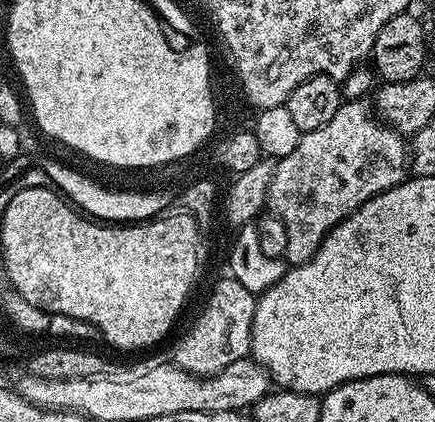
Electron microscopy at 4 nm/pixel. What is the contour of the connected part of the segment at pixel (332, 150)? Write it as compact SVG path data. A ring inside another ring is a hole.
M344 101L343 106L337 108L333 120L325 124L325 128L300 134L297 148L293 148L289 156L275 162L273 180L267 193L267 206L287 229L285 257L288 263L291 266L300 266L308 262L319 251L323 237L338 222L348 218L354 210L361 208L361 204L365 204L373 196L399 186L408 174L409 146L404 135L379 121L370 101Z

